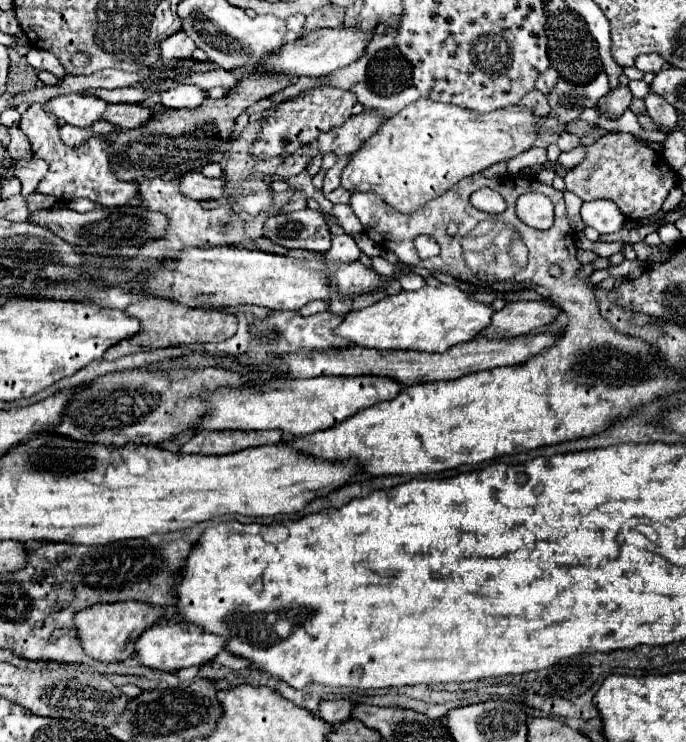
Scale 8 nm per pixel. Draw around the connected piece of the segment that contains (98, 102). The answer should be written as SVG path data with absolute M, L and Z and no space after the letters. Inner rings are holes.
M67 94L57 96L45 104L45 108L53 108L53 116L65 120L77 128L89 128L91 124L103 120L107 102L99 96L89 94Z

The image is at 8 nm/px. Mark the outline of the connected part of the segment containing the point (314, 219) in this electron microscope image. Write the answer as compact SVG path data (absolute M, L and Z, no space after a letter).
M319 210L283 212L265 222L265 234L275 244L287 248L305 248L313 252L327 252L331 248L331 230Z

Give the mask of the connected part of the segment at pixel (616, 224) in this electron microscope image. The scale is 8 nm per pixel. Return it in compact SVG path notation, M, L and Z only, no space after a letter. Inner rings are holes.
M593 200L583 202L581 218L585 226L595 228L599 234L613 234L619 232L625 224L625 216L611 200Z

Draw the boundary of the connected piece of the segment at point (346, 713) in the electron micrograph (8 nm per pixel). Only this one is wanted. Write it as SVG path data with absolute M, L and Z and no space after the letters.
M325 700L319 706L319 716L333 726L333 724L347 722L353 714L353 708L355 708L355 702L351 700Z

